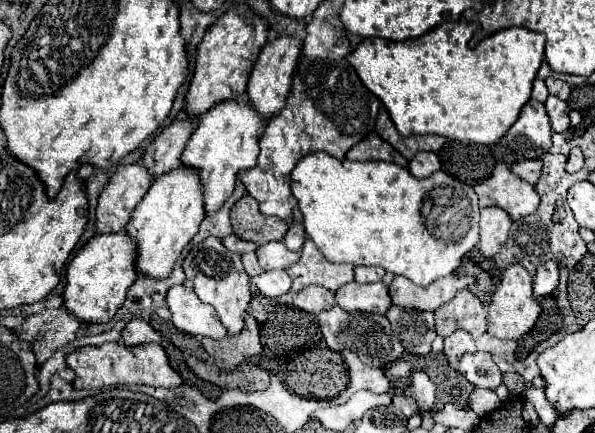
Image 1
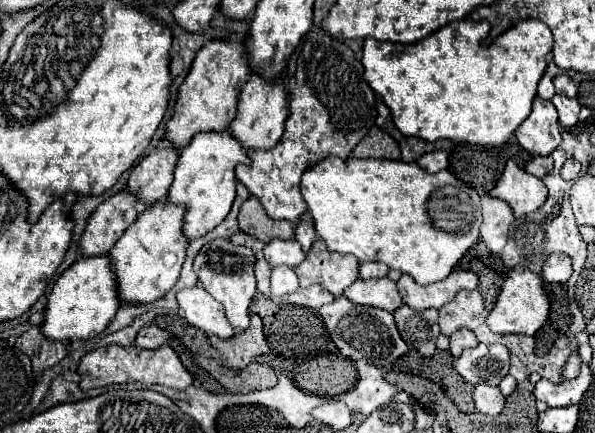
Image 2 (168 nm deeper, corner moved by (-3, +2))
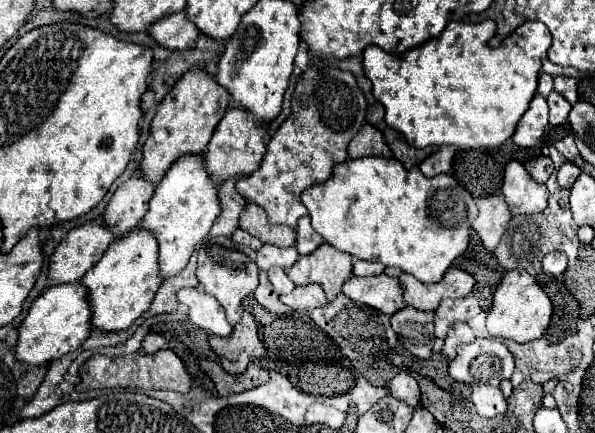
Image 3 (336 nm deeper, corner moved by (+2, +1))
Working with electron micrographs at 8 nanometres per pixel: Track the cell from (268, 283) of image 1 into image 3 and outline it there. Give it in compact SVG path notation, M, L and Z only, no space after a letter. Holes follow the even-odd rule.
M271 267L267 273L269 273L269 281L273 283L273 287L275 287L275 291L279 295L285 295L285 293L293 291L295 285L293 285L293 281L287 277L287 273L281 267Z

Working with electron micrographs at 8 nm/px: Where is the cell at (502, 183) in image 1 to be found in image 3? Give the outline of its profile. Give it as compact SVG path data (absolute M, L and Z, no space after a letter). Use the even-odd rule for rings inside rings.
M511 161L505 167L501 191L513 215L541 213L547 207L547 187L537 183L519 161Z

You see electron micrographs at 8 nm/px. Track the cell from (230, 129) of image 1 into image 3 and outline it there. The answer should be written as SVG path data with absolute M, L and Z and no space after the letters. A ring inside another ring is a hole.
M181 157L167 175L157 183L153 197L149 199L149 209L139 223L141 229L149 231L159 245L159 277L165 281L169 277L179 275L189 257L195 251L195 245L209 233L213 221L221 213L219 205L219 187L209 183L209 175L205 175L205 159L203 157Z

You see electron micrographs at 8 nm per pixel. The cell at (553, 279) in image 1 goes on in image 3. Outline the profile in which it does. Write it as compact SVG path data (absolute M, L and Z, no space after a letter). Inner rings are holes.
M553 251L553 253L547 253L547 255L543 257L543 271L545 271L547 275L559 277L565 269L567 269L567 255L565 255L565 253Z

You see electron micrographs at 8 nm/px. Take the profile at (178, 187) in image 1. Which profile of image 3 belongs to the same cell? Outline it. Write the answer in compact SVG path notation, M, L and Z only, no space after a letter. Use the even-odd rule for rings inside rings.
M135 229L125 235L125 239L113 241L101 261L83 275L81 285L87 287L93 329L117 333L131 327L133 321L151 307L151 301L161 287L161 279L157 275L157 243L153 241L153 235L145 235Z

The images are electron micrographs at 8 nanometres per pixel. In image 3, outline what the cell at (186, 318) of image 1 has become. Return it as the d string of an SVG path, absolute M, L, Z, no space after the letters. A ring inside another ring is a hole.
M199 287L193 289L181 289L177 293L177 301L187 307L187 317L197 327L205 329L207 333L213 333L217 337L227 337L231 333L231 325L225 319L225 313L221 311L221 305L213 295L201 291Z

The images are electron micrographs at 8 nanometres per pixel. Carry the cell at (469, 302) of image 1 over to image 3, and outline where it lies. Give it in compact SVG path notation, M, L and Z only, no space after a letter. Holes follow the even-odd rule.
M467 295L463 299L443 299L439 303L439 307L435 309L435 337L445 339L447 329L455 323L455 321L469 321L471 317L475 317L481 311L479 301L475 295Z

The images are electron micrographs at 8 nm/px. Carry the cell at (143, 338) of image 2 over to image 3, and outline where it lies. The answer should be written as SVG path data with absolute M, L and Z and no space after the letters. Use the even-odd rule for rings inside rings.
M149 333L149 335L143 339L143 347L141 347L143 353L155 353L155 351L161 351L161 349L165 349L165 339L163 339L163 335Z

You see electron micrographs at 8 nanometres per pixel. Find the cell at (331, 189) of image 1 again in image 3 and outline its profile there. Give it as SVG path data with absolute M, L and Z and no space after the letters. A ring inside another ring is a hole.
M361 157L341 163L333 177L317 183L303 193L303 205L309 209L313 229L333 247L365 261L381 261L415 275L423 283L439 283L453 263L469 245L469 221L477 215L471 205L471 195L451 175L437 175L427 179L417 167L405 169L397 159Z

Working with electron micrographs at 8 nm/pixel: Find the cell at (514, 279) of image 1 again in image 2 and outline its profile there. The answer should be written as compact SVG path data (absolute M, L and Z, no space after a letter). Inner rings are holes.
M516 266L508 272L508 278L500 290L500 296L488 316L488 326L496 334L526 334L532 336L548 318L548 296L542 288L542 278L524 266Z

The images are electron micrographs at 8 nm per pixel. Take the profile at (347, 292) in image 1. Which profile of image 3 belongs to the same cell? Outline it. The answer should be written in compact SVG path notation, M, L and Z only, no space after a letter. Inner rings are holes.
M385 273L373 277L351 275L349 281L343 285L343 293L349 299L369 305L385 315L393 315L395 311L405 307L399 279L389 277Z

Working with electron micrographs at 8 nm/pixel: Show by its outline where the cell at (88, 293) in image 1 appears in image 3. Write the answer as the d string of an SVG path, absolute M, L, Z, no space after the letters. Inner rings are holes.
M81 283L45 289L45 293L33 301L29 313L25 315L19 327L19 337L15 345L17 361L27 363L31 367L47 365L49 361L55 361L65 353L75 351L91 333L89 315L91 311L87 303L87 289Z

